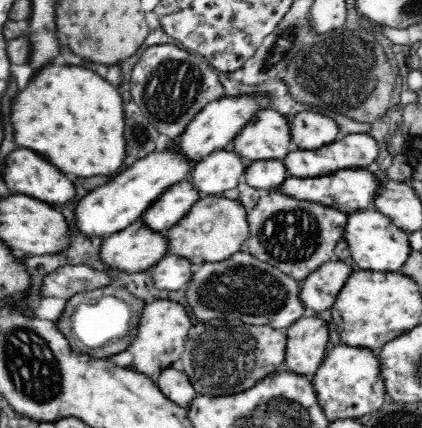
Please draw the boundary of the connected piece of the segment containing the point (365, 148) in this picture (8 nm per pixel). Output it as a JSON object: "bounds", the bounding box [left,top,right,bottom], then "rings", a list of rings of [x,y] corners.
{"bounds":[281,133,379,179],"rings":[[[367,133],[349,134],[313,151],[292,150],[281,161],[285,170],[289,171],[288,176],[299,179],[321,177],[321,175],[334,173],[334,171],[367,167],[375,162],[379,155],[377,144],[378,142],[369,137]]]}

